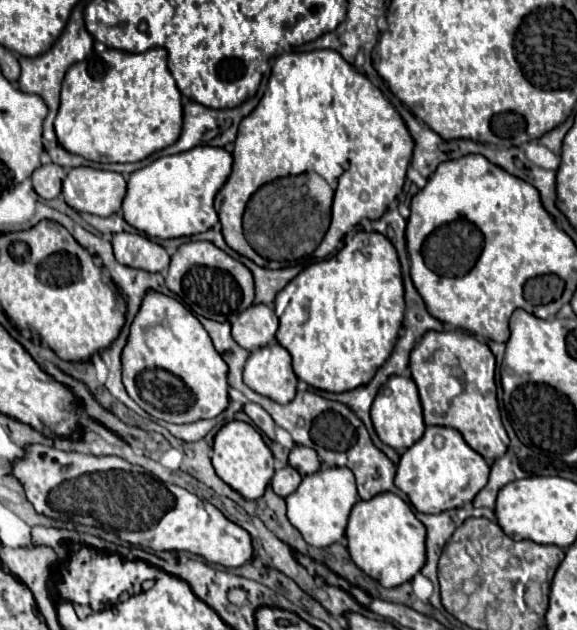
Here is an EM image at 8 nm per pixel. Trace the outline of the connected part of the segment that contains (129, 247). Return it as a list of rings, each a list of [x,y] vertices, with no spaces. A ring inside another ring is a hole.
[[[121,232],[113,236],[111,244],[117,262],[123,266],[139,268],[145,272],[165,272],[169,266],[169,254],[165,248],[151,242],[147,236]]]

